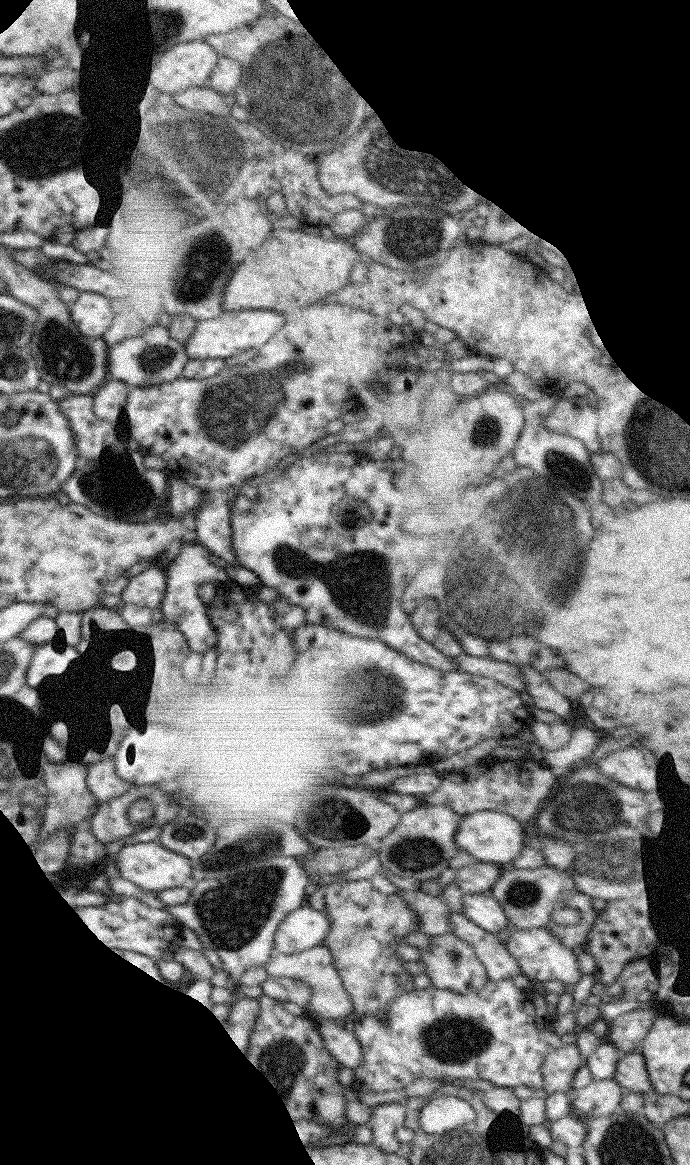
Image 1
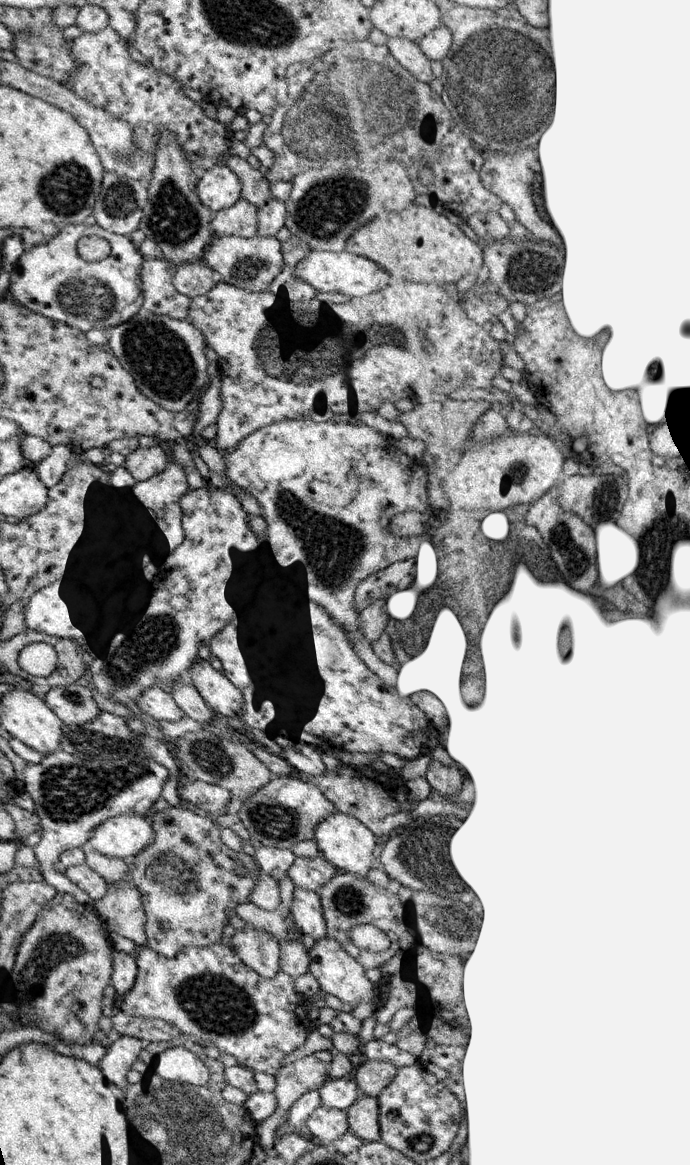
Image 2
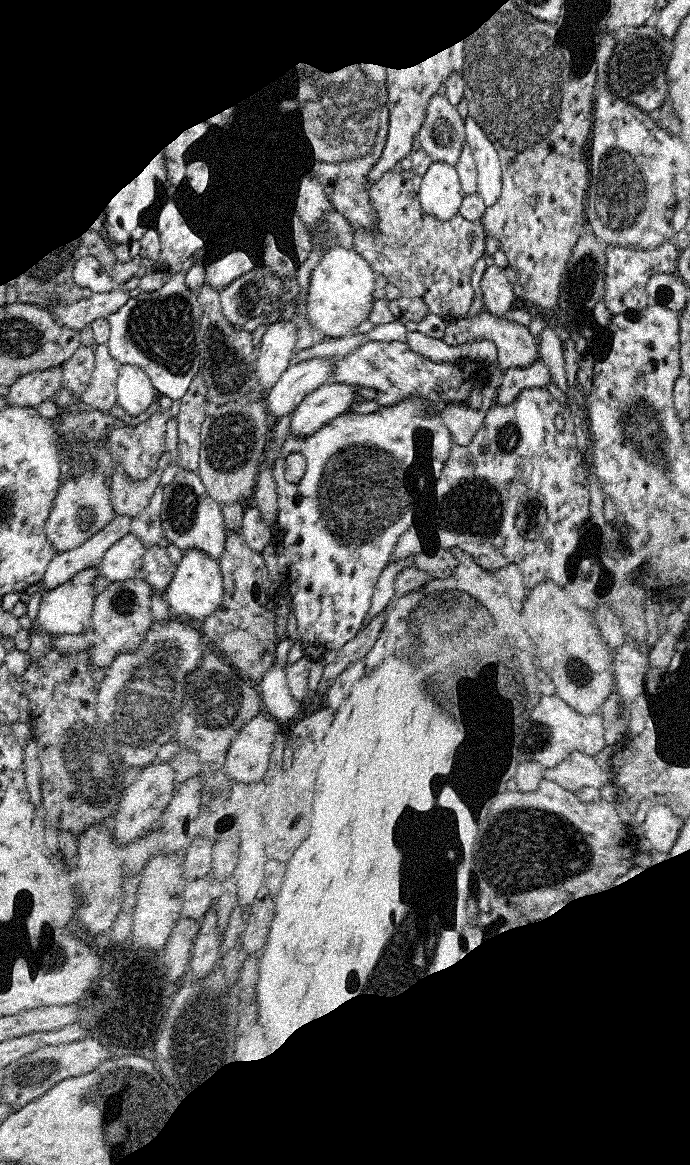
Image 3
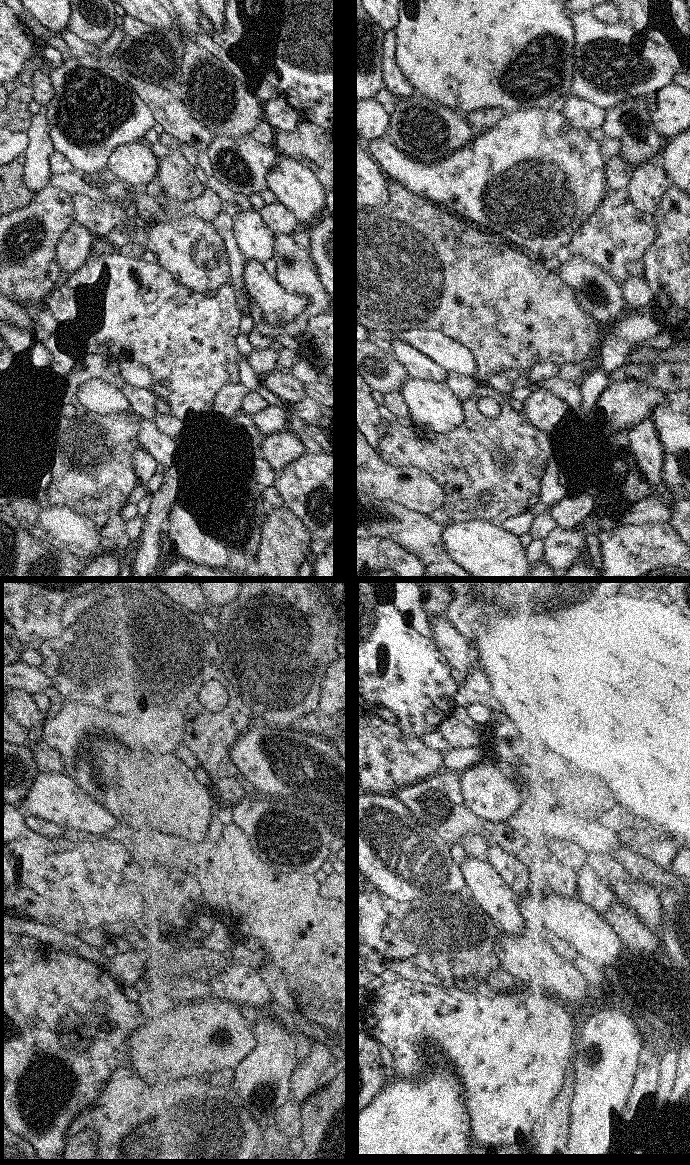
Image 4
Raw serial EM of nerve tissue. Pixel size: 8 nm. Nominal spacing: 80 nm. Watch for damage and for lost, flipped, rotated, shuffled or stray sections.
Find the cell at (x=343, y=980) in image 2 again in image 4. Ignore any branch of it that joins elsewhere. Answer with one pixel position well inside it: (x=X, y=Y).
(x=279, y=306)

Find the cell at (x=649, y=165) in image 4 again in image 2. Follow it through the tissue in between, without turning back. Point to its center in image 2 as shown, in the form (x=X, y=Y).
(x=192, y=280)

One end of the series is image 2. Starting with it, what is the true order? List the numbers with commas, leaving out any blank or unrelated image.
2, 1, 3, 4

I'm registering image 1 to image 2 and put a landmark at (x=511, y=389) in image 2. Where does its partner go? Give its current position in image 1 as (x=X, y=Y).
(x=446, y=361)

